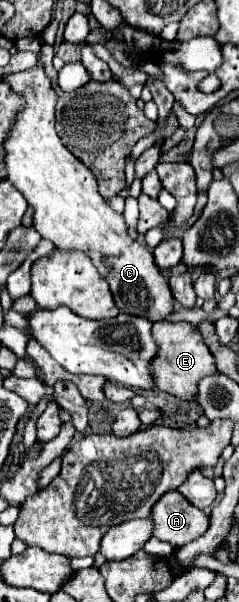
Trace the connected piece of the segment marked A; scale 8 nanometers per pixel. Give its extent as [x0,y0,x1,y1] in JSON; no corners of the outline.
[151,490,209,548]

